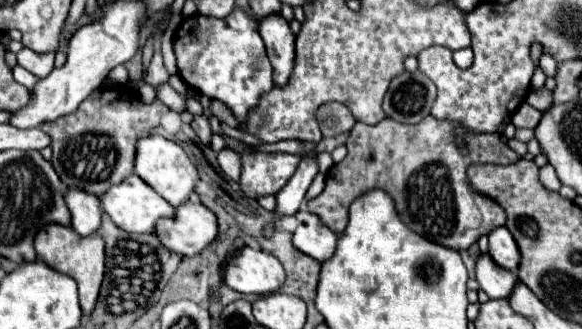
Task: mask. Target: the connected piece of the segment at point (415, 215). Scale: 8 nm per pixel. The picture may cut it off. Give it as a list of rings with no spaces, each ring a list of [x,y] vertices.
[[[432,115],[418,125],[406,125],[386,117],[372,127],[356,123],[346,147],[346,159],[332,165],[326,175],[324,191],[308,201],[308,209],[320,215],[322,223],[336,235],[346,227],[348,207],[354,197],[374,187],[386,189],[392,195],[400,219],[406,221],[412,231],[450,249],[468,249],[480,235],[506,223],[506,211],[488,195],[474,191],[466,175],[470,165],[512,165],[520,159],[498,133],[476,135],[476,151],[458,151],[450,123],[438,123]]]

